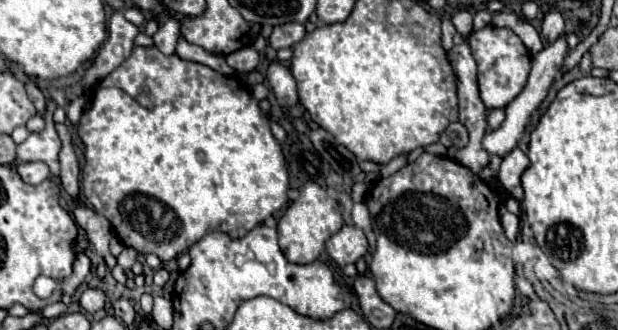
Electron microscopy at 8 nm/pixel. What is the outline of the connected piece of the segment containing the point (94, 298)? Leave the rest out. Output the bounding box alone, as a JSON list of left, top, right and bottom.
[80,287,106,313]

